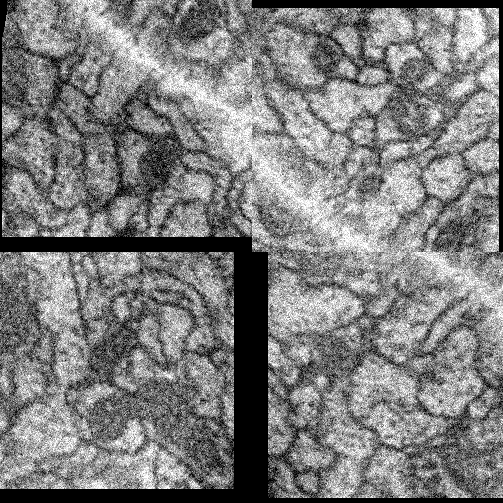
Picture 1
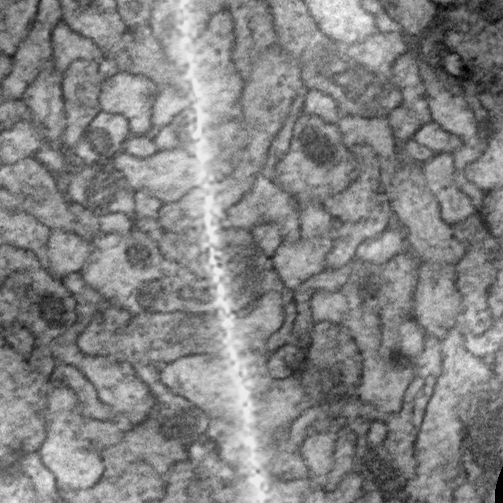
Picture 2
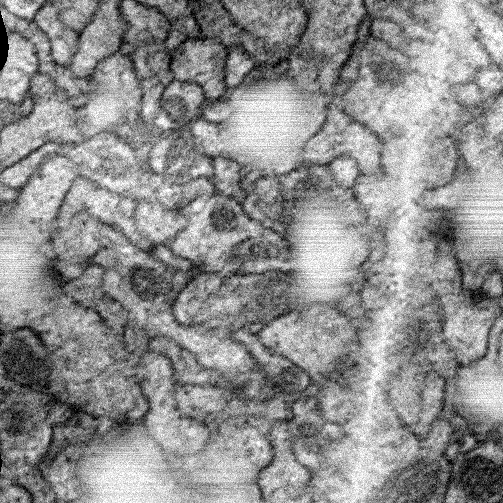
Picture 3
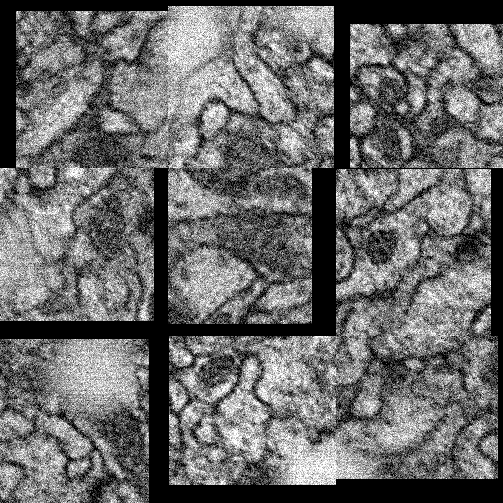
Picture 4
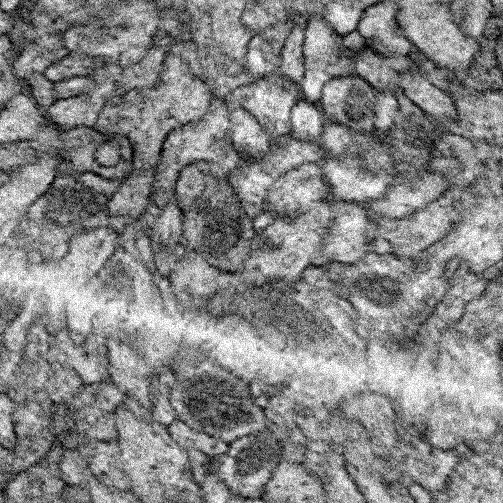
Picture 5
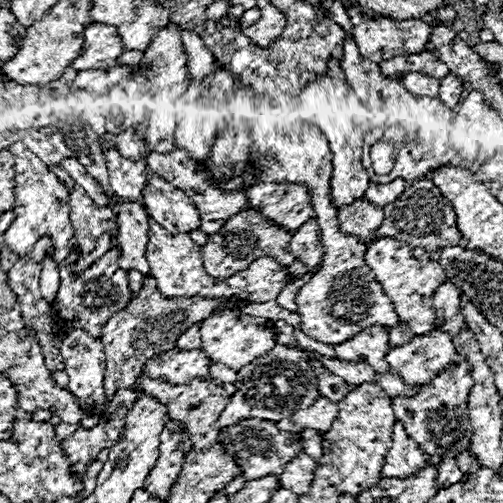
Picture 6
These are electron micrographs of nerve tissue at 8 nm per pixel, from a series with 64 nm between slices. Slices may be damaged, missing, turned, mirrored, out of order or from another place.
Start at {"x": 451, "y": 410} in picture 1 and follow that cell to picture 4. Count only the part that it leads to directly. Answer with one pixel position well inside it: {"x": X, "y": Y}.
{"x": 362, "y": 329}

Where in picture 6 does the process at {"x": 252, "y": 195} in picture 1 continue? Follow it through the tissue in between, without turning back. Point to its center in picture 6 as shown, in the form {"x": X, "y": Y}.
{"x": 248, "y": 239}

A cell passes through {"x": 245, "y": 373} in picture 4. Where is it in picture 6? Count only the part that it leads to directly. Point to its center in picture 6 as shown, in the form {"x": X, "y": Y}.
{"x": 205, "y": 472}

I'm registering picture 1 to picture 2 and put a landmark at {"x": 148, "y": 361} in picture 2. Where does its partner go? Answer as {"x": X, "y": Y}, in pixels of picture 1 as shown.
{"x": 378, "y": 294}

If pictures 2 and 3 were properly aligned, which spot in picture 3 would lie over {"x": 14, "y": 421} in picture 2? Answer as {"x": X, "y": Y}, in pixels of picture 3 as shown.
{"x": 116, "y": 396}

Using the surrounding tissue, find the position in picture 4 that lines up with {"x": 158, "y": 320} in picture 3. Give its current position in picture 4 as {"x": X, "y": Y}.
{"x": 364, "y": 279}

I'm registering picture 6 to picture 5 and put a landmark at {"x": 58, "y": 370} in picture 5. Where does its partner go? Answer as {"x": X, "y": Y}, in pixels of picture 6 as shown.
{"x": 449, "y": 373}

